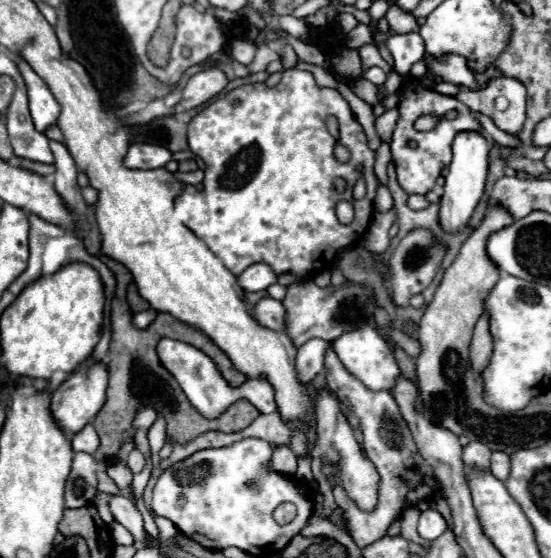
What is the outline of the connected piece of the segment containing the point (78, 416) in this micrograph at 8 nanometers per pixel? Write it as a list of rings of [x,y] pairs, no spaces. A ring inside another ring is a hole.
[[[88,357],[74,373],[68,375],[68,379],[52,393],[50,411],[54,415],[56,425],[68,435],[76,435],[84,429],[84,425],[100,411],[106,399],[106,387],[108,387],[108,373],[104,363],[94,363],[92,357]]]

